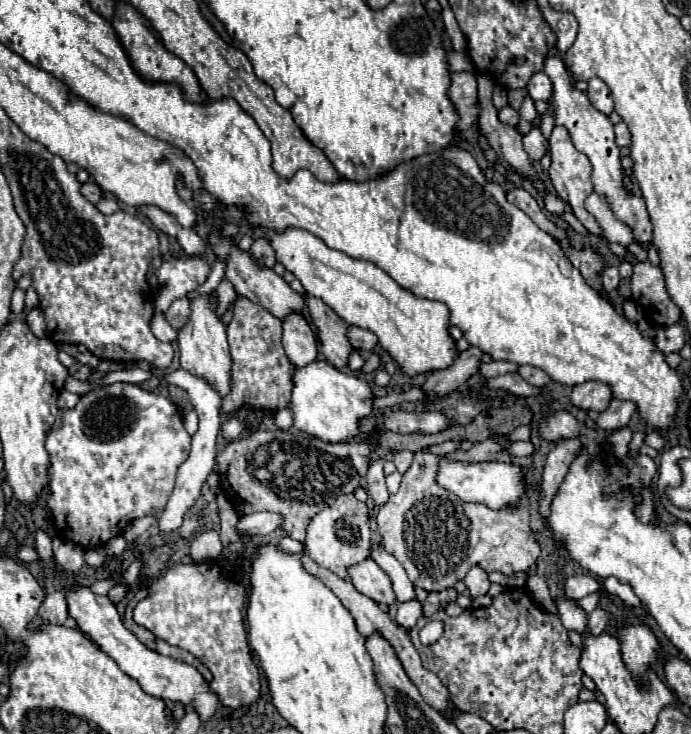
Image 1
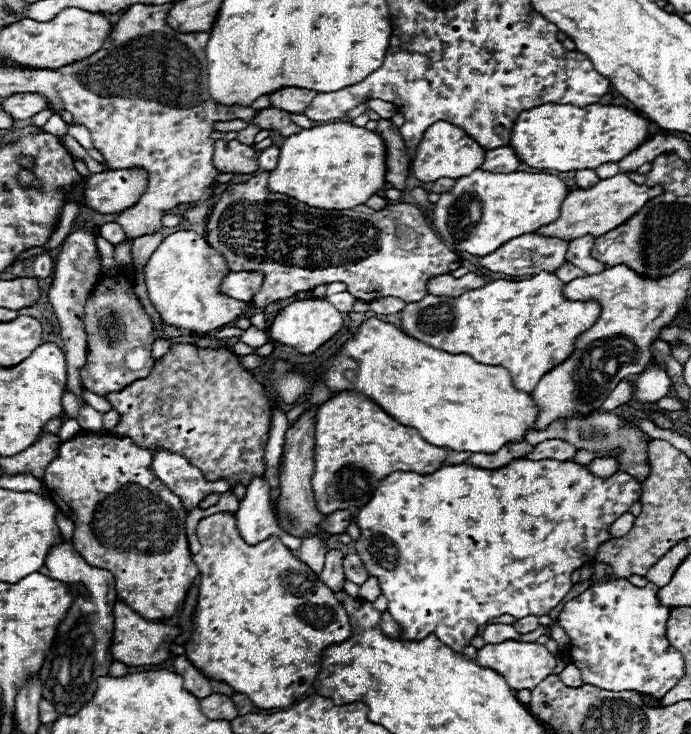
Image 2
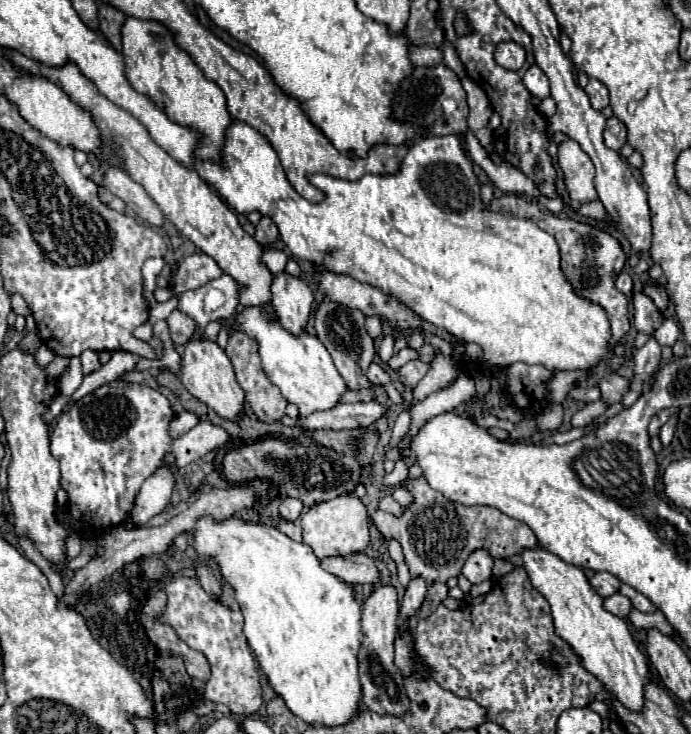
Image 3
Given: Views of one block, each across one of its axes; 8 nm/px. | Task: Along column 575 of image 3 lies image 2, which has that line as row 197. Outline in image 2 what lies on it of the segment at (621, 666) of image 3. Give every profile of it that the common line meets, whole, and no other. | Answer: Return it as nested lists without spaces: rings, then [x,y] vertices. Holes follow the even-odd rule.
[[[616,174],[614,178],[604,178],[590,188],[576,188],[568,192],[568,196],[562,202],[560,216],[554,222],[538,228],[534,234],[546,234],[548,238],[566,238],[566,240],[580,238],[582,234],[602,236],[618,228],[628,218],[632,218],[646,204],[646,200],[658,196],[660,192],[662,192],[662,186],[654,186],[654,188],[640,186],[632,182],[626,174]]]

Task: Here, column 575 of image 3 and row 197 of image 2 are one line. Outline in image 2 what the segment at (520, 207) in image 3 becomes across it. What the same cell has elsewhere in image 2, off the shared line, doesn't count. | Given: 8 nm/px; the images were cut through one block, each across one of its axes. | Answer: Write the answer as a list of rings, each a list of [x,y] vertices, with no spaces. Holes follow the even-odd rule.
[[[262,172],[248,182],[228,186],[212,208],[204,232],[206,242],[210,242],[226,258],[234,272],[262,270],[266,274],[262,288],[254,296],[256,308],[264,308],[274,300],[290,298],[294,292],[312,290],[320,284],[332,282],[346,284],[346,290],[364,302],[384,296],[398,296],[404,302],[418,302],[428,294],[428,280],[434,274],[448,274],[448,266],[458,260],[458,256],[430,228],[422,210],[414,204],[390,204],[384,210],[372,210],[366,204],[352,210],[320,210],[290,196],[270,192],[266,182],[268,174]]]

